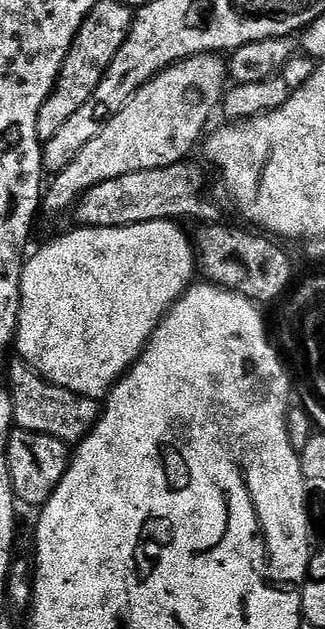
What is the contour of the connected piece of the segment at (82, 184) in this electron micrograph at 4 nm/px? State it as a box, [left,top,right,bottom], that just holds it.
[42,53,226,213]

